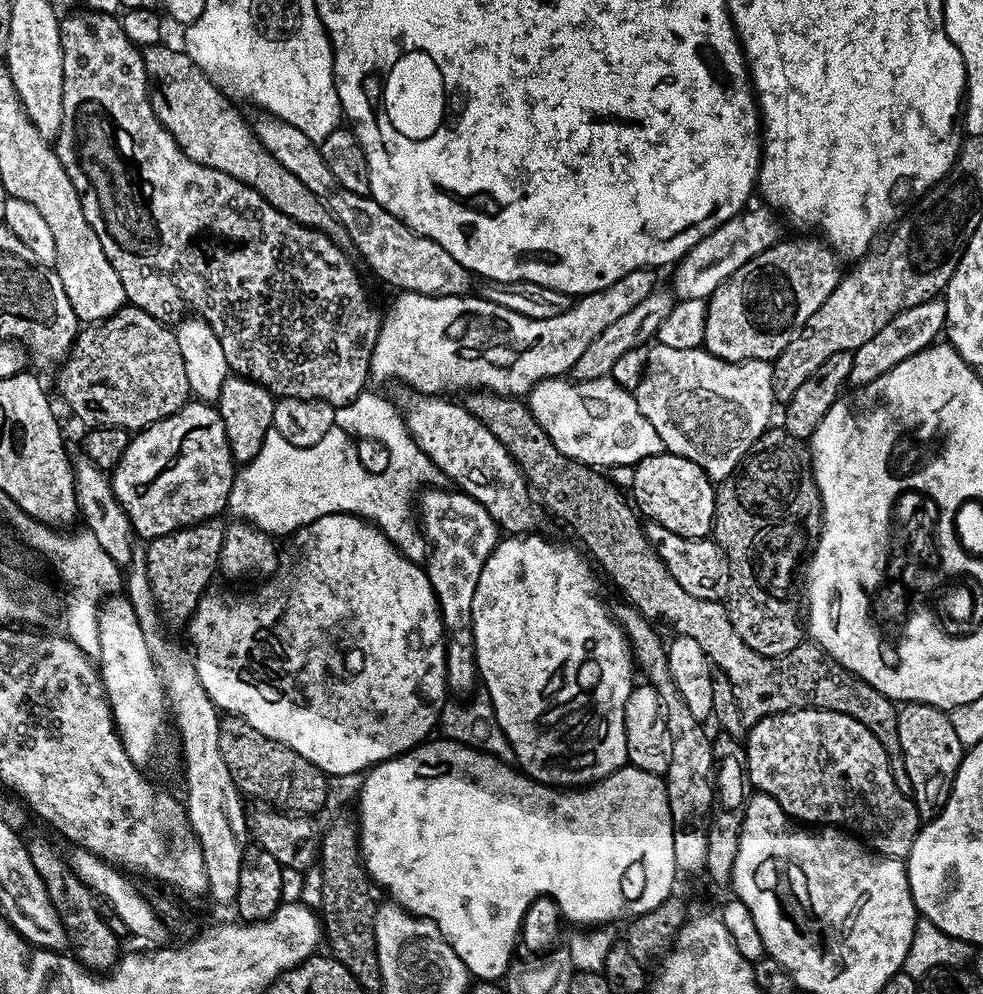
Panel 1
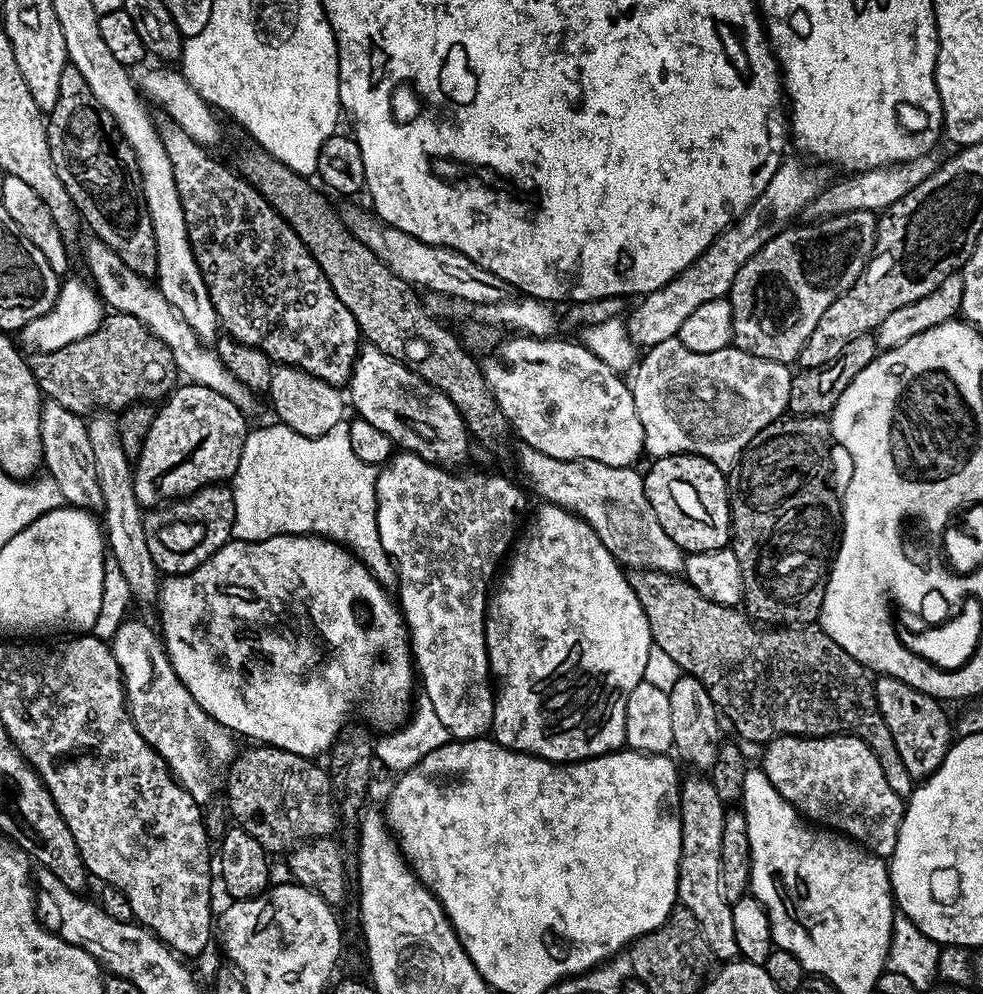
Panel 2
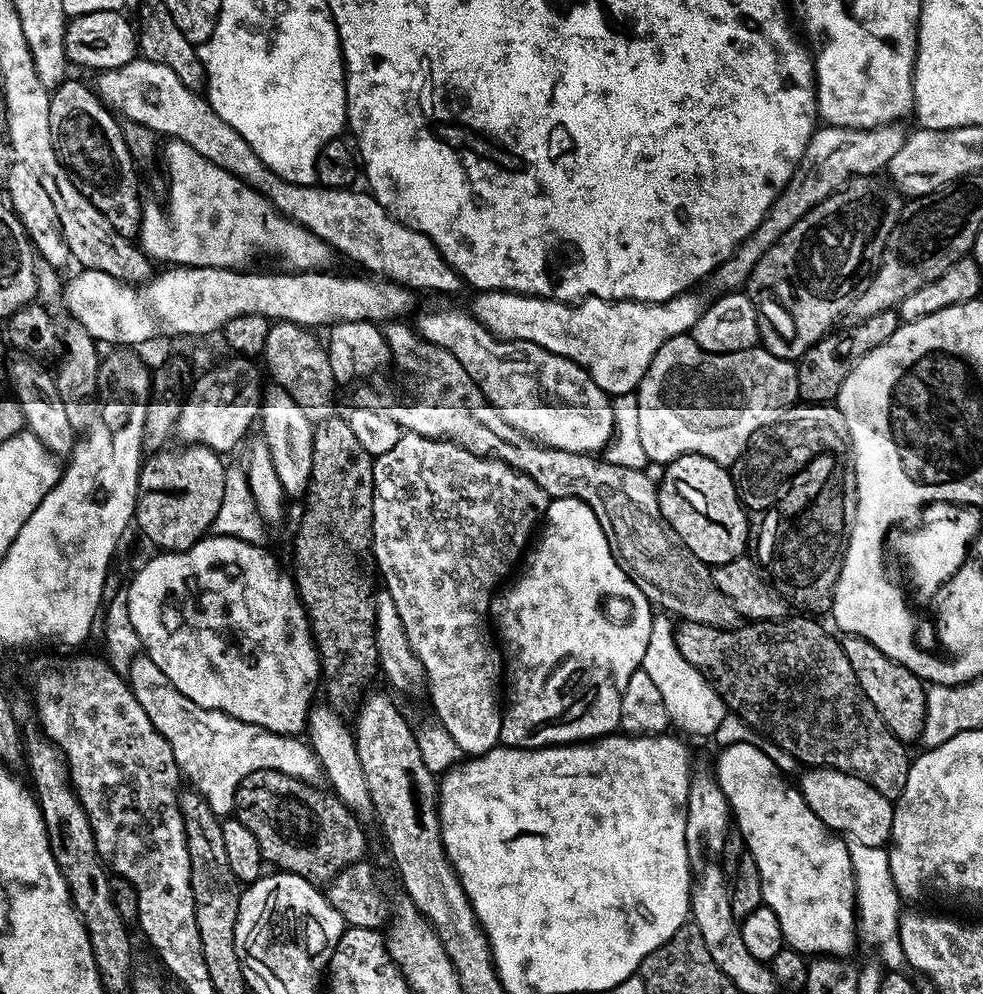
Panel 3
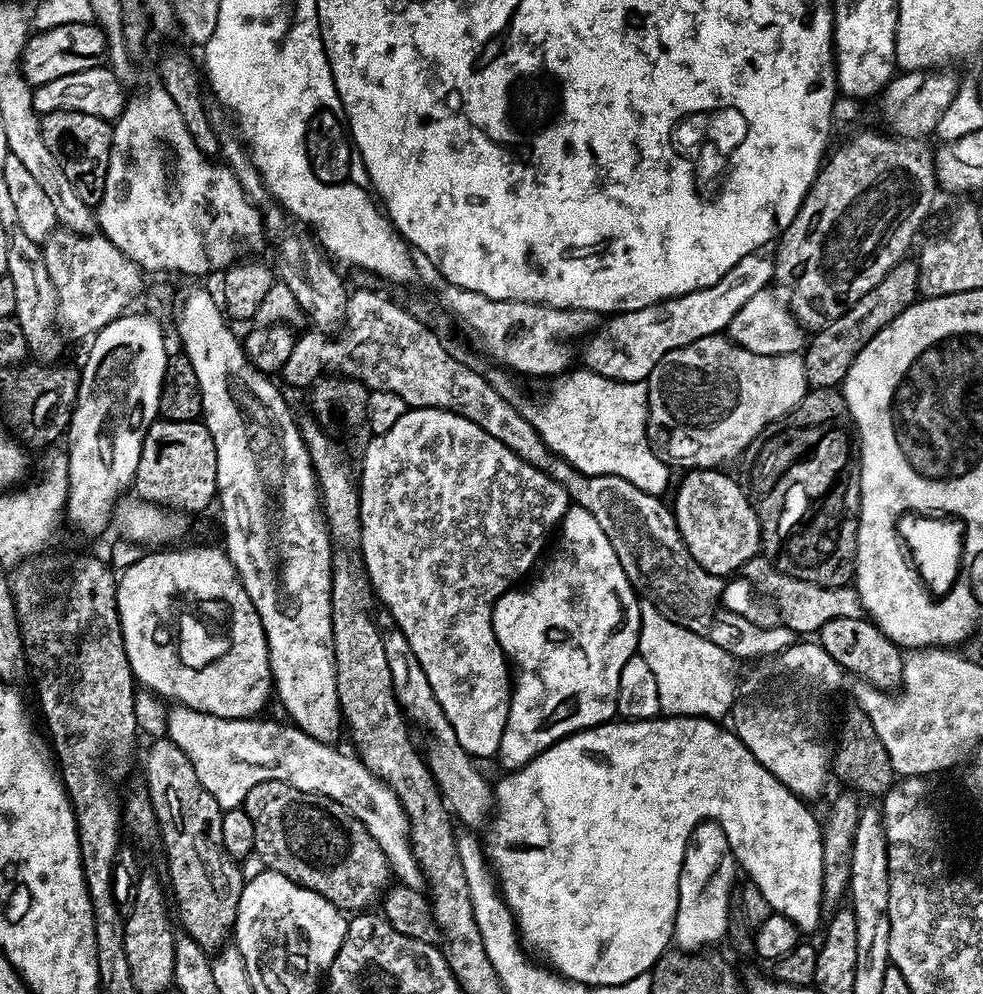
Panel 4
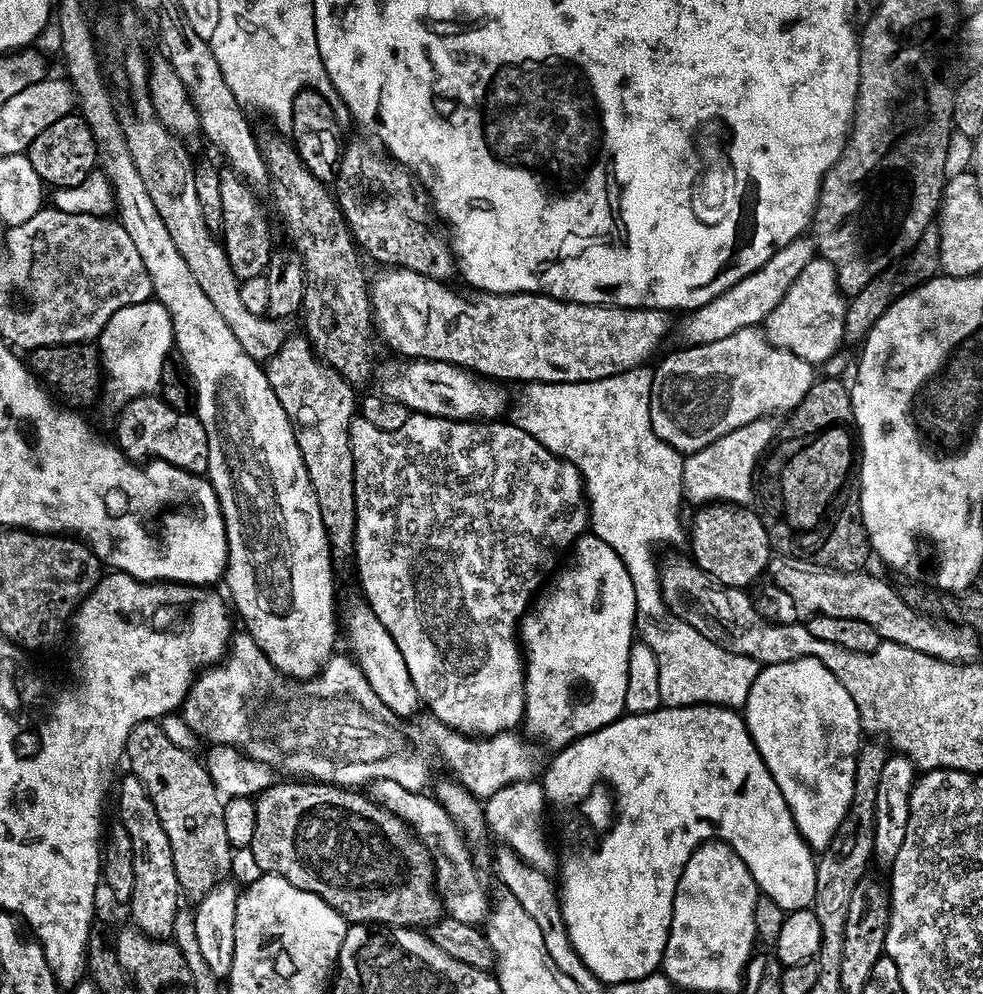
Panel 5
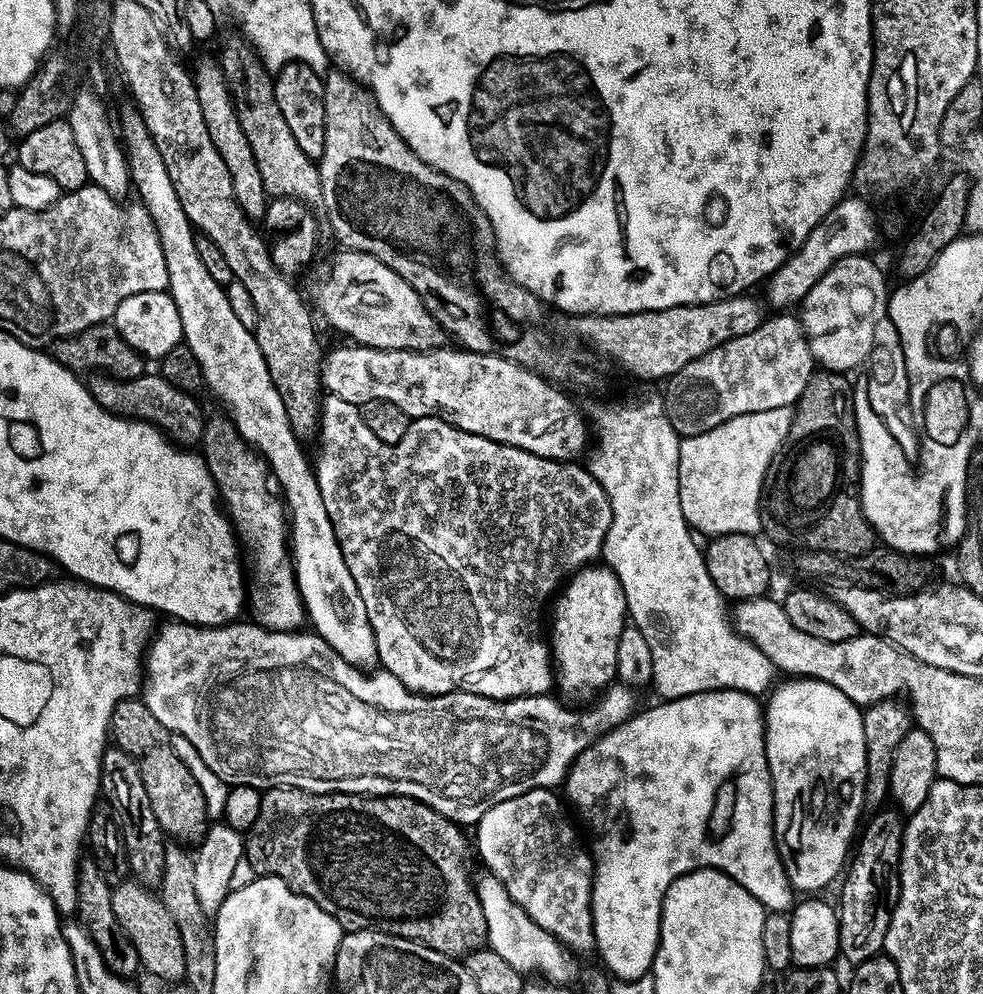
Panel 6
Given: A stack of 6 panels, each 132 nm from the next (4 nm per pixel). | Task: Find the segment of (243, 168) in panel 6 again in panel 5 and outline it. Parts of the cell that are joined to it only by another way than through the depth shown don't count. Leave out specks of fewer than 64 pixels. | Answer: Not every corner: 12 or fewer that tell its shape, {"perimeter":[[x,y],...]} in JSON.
{"perimeter":[[221,171],[222,243],[240,282],[274,251],[257,189]]}

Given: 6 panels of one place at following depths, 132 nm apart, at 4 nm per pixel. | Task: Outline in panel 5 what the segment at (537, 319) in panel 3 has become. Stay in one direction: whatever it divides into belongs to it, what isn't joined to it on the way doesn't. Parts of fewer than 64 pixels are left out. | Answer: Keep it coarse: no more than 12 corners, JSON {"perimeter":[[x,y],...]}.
{"perimeter":[[801,238],[689,311],[691,346],[763,325],[813,259]]}

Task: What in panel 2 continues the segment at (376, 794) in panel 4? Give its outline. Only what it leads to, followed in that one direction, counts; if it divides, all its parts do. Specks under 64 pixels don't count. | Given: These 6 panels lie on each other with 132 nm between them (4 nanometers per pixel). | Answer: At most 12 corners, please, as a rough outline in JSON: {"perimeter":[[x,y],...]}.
{"perimeter":[[153,625],[110,647],[138,734],[207,805],[233,737],[201,712]]}

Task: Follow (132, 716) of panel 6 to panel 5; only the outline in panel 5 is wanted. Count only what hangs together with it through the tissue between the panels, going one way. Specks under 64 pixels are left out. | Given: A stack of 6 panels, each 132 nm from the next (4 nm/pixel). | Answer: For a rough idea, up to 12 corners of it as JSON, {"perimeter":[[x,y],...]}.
{"perimeter":[[155,720],[126,764],[198,902],[231,873],[224,800],[207,767]]}

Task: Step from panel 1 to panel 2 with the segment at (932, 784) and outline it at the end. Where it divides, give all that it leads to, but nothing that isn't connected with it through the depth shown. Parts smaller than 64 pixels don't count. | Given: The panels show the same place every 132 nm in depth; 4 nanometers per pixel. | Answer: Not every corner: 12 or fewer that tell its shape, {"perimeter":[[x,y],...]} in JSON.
{"perimeter":[[893,676],[878,708],[913,778],[954,743],[941,701]]}

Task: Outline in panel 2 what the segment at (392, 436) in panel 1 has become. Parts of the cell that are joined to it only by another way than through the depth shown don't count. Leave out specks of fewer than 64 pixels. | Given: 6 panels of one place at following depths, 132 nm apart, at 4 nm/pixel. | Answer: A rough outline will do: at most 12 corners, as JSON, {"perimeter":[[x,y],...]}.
{"perimeter":[[348,424],[253,427],[232,535],[323,536],[381,584],[377,465]]}

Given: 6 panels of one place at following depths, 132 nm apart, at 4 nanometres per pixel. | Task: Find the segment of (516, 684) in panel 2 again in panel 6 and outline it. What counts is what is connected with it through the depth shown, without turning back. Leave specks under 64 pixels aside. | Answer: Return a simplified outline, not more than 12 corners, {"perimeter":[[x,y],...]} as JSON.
{"perimeter":[[607,566],[559,589],[555,683],[591,697],[616,680],[628,616]]}

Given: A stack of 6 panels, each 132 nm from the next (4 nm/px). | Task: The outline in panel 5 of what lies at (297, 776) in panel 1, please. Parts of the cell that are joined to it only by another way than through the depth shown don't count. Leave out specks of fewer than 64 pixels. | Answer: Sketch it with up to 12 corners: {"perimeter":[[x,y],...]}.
{"perimeter":[[273,782],[264,874],[345,920],[423,929],[432,856],[348,786]]}

